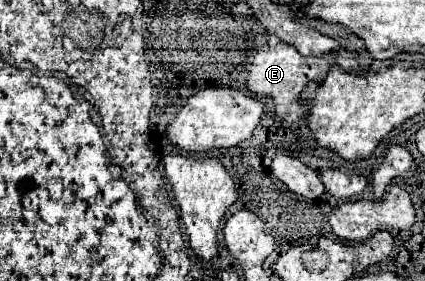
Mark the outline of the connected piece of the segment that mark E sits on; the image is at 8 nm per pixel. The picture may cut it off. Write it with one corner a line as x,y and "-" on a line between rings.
275,41
269,45
263,45
251,67
249,67
249,77
245,81
245,87
249,91
253,91
259,97
271,97
273,99
273,113
277,117
281,117
283,121
297,121
305,115
307,107
299,105
299,95
301,91
307,87
307,83
311,81
319,81
323,79
323,75
329,71
329,67
333,67
333,57
325,55
325,57
301,57
297,53
297,49
293,49
291,45
285,45
283,41

